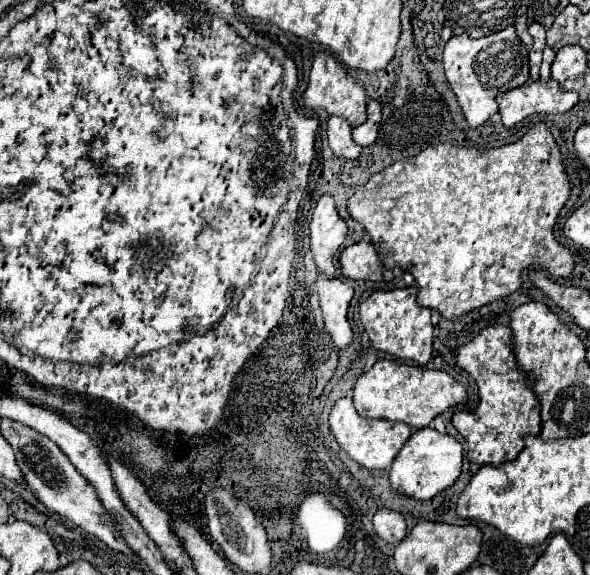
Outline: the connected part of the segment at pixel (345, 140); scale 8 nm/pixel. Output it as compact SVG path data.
M332 115L328 121L328 143L336 155L346 159L356 159L362 151L362 147L352 139L352 125L338 115Z

